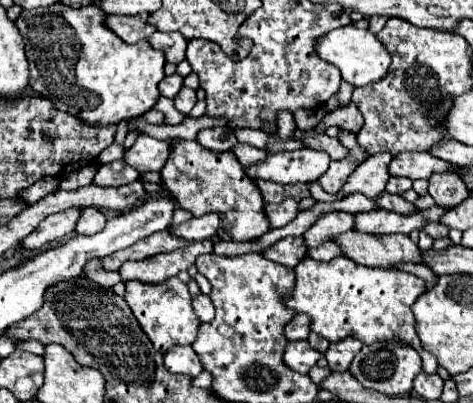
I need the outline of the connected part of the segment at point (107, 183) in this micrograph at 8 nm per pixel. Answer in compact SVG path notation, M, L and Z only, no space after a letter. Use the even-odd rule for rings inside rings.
M119 159L113 163L101 165L95 179L93 179L93 185L97 185L97 187L121 187L121 185L133 183L135 179L139 179L139 173L131 165L127 165L123 159Z

